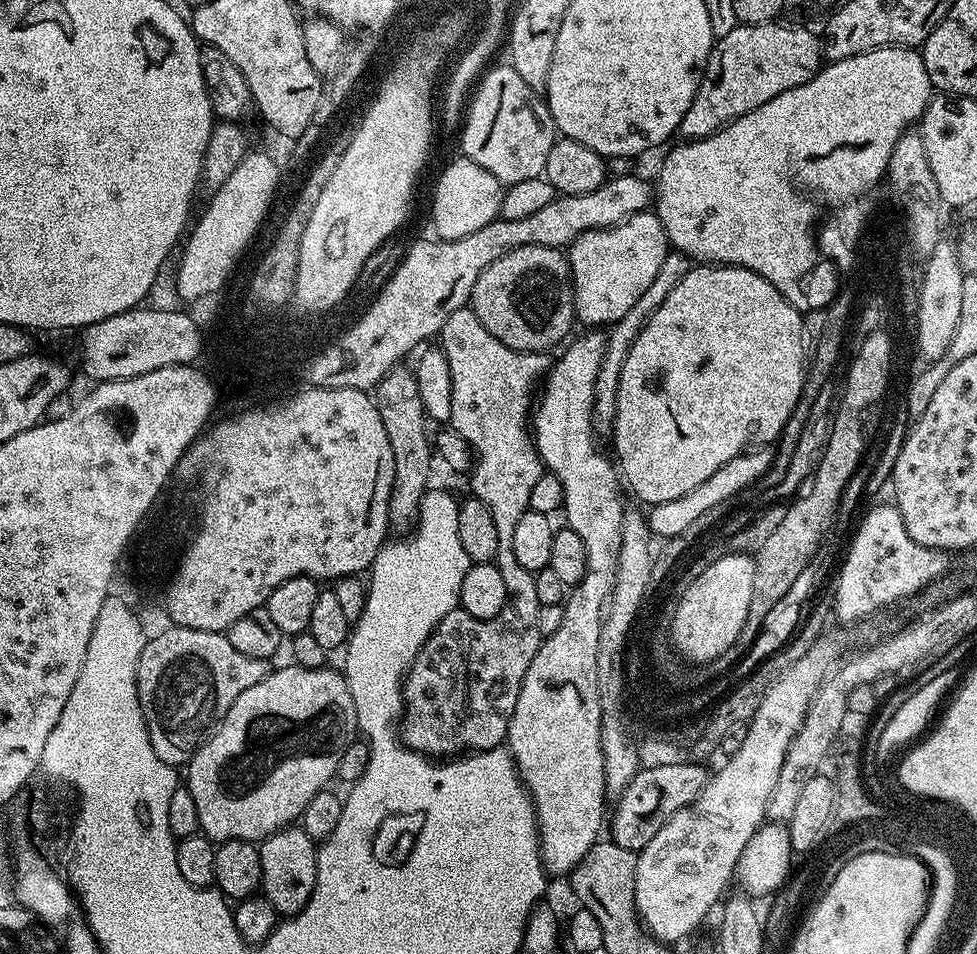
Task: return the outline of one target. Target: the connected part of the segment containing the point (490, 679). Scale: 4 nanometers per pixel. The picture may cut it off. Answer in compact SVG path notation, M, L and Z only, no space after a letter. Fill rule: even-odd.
M468 306L454 310L454 314L450 314L450 318L446 318L446 322L440 327L438 333L438 347L446 354L446 360L450 366L450 382L452 383L450 428L451 431L458 433L468 443L473 453L475 453L474 467L470 472L470 477L472 476L471 495L475 499L481 500L490 510L490 515L494 518L494 526L498 529L498 554L494 563L498 570L502 570L502 582L506 582L506 590L508 591L508 600L504 603L503 610L494 618L483 622L464 622L468 624L452 624L453 622L437 624L436 629L428 636L428 641L421 646L420 653L408 665L408 671L402 685L404 711L398 721L398 735L403 740L404 747L413 748L415 752L421 752L423 756L429 758L455 758L461 754L485 752L491 748L499 748L505 743L508 727L510 726L510 718L514 714L514 706L518 702L518 694L524 685L526 670L530 670L530 662L534 662L534 654L540 649L542 643L542 637L538 630L540 603L538 602L538 589L534 587L536 577L530 570L526 570L520 565L518 558L514 558L514 530L518 526L518 521L522 519L522 514L529 512L528 503L530 502L530 493L534 491L534 486L538 483L538 478L544 475L546 471L543 462L540 461L539 454L536 453L536 441L530 435L530 409L534 404L534 393L537 391L542 377L550 367L550 360L547 360L549 357L545 353L519 352L502 342L498 342L498 338L494 338L494 334L490 334L490 330L486 330L486 326L482 326L482 322L478 322L478 318L473 314L471 307Z

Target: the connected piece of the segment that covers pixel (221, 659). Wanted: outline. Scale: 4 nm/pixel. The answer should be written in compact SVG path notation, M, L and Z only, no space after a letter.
M168 626L165 632L158 633L153 640L151 637L136 663L136 689L148 727L150 746L154 746L156 757L173 766L187 765L218 721L228 713L230 706L234 706L238 694L265 680L269 671L269 661L246 658L246 654L230 646L227 635L222 632Z

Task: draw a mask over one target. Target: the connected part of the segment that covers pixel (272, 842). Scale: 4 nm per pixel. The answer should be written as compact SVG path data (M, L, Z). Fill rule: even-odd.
M289 826L267 836L259 845L259 850L262 862L260 887L263 895L268 897L281 917L295 916L306 906L316 885L317 841L312 840L303 827Z

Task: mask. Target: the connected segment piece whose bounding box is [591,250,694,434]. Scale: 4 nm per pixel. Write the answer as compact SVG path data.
M669 251L668 256L662 258L662 266L658 270L658 275L655 276L654 282L650 282L650 286L646 286L642 298L638 298L638 302L634 302L634 306L630 306L630 310L626 310L626 314L622 314L622 318L618 318L607 329L602 366L599 367L598 378L595 379L595 406L591 415L597 433L609 433L615 423L618 382L621 380L626 354L630 354L630 346L638 338L642 326L646 326L646 322L652 317L654 310L658 310L658 306L662 306L662 302L666 302L666 298L670 298L670 290L674 290L674 286L678 286L678 282L682 278L686 278L686 274L692 271L693 267L693 261L686 253Z

